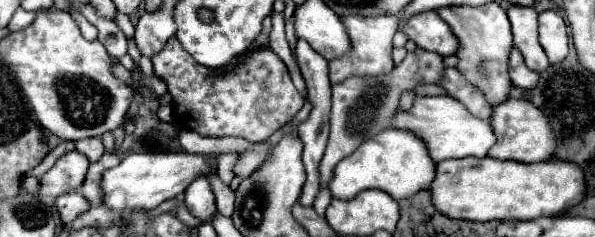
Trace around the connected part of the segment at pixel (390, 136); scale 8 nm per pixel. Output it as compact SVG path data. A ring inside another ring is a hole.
M390 128L388 132L380 132L380 136L366 140L352 156L344 158L336 166L334 178L330 182L330 192L336 198L348 200L362 190L380 188L388 192L394 200L402 200L412 198L420 190L430 188L434 176L436 176L436 162L430 158L424 140L410 130Z

